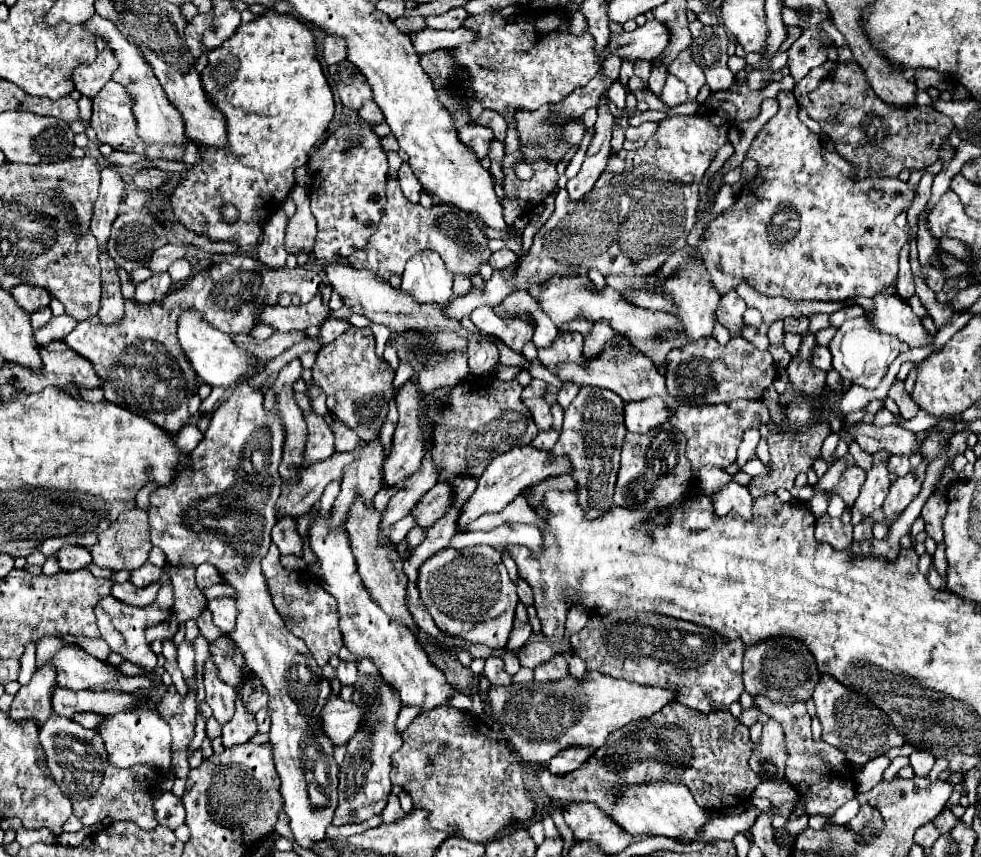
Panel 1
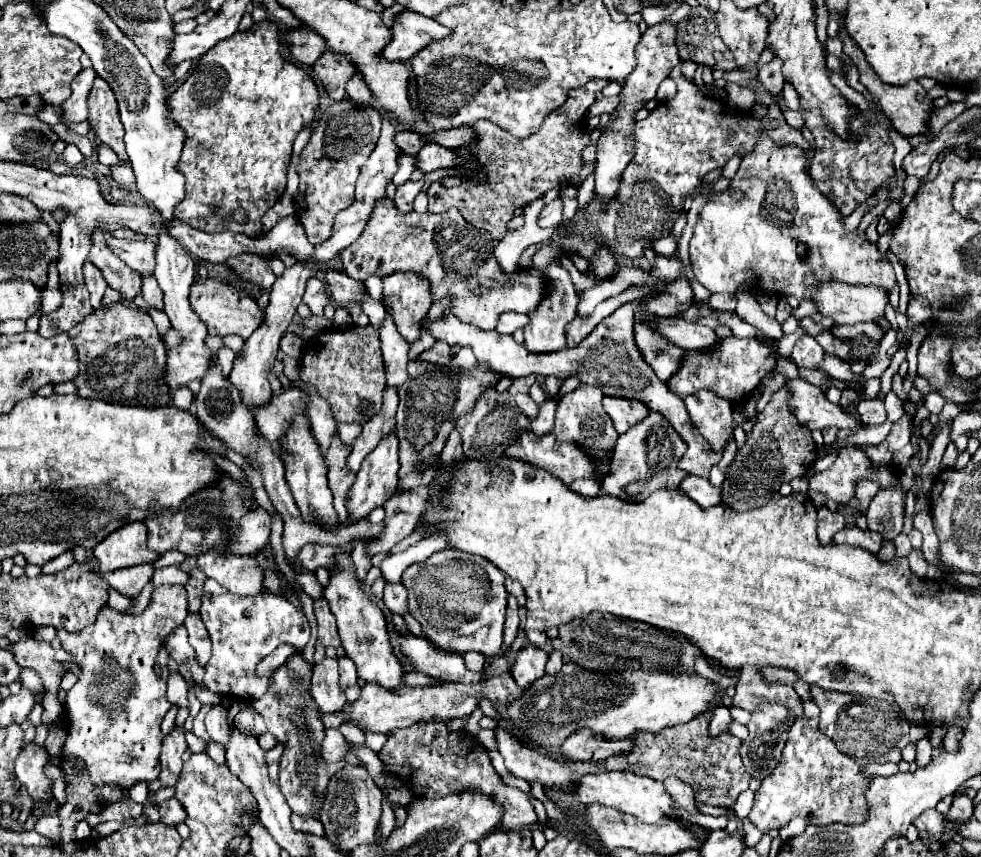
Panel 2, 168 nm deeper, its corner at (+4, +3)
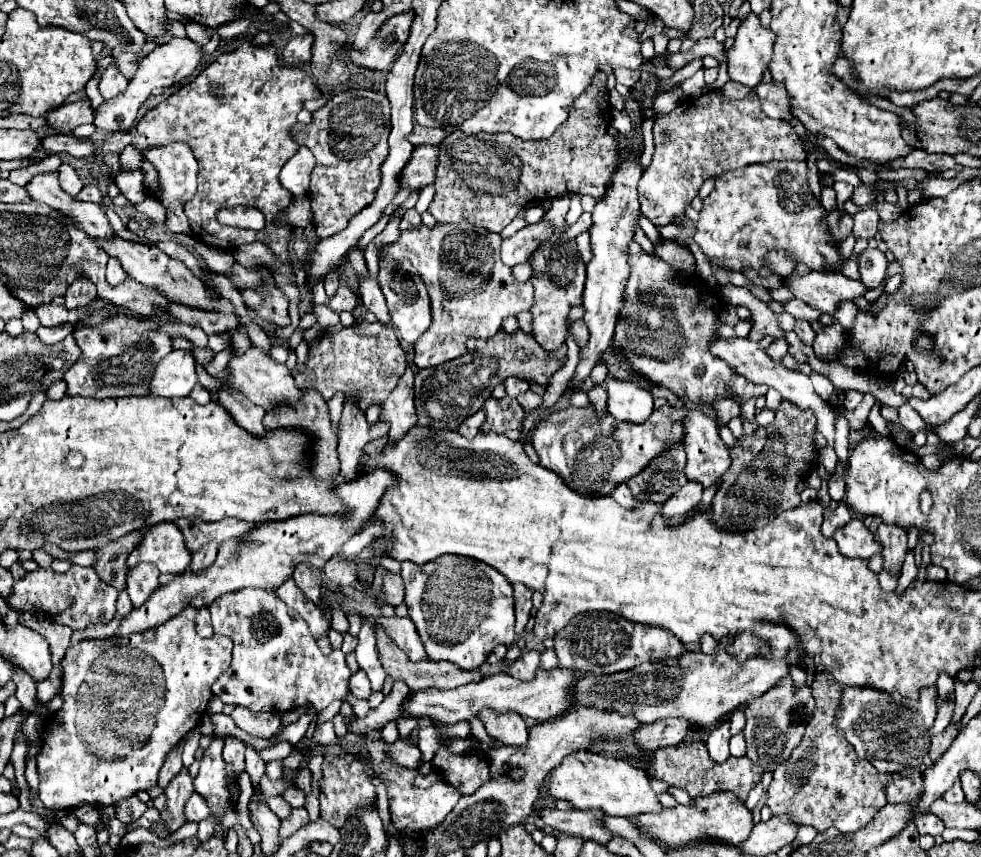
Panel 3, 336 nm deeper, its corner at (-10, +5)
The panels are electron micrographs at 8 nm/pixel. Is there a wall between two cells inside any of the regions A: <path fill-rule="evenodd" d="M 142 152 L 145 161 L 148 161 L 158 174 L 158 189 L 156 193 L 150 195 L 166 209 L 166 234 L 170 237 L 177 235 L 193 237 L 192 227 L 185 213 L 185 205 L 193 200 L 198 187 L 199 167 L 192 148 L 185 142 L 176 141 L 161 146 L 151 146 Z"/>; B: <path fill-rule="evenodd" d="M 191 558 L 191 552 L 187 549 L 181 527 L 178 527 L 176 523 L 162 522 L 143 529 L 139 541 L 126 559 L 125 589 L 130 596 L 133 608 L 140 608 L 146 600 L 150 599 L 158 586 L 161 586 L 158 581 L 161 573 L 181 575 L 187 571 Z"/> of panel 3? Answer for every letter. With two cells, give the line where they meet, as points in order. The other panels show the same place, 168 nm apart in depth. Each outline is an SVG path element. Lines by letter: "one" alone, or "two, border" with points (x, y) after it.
A: one
B: two, border (127, 567), (141, 562), (150, 562), (160, 573)

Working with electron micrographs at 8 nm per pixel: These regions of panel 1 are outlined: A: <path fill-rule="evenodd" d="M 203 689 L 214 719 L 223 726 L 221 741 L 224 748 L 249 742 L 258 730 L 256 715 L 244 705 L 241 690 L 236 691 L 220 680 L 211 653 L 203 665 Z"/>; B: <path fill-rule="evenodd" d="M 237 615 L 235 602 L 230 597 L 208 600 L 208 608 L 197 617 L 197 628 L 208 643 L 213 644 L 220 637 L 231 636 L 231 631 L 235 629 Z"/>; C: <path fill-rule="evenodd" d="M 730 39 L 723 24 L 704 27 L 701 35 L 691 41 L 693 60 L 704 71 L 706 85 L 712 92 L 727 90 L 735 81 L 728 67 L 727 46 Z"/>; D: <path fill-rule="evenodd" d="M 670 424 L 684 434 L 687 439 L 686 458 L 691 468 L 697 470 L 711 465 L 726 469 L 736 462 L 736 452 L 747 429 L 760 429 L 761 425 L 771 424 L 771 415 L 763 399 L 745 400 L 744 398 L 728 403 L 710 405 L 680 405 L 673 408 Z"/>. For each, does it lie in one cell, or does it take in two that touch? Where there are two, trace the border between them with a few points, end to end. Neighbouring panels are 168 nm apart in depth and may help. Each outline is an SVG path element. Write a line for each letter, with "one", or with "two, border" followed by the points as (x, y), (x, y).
A: two, border (237, 691), (234, 699), (233, 715), (222, 725)
B: two, border (208, 608), (212, 615), (212, 622), (224, 635)
C: one
D: one

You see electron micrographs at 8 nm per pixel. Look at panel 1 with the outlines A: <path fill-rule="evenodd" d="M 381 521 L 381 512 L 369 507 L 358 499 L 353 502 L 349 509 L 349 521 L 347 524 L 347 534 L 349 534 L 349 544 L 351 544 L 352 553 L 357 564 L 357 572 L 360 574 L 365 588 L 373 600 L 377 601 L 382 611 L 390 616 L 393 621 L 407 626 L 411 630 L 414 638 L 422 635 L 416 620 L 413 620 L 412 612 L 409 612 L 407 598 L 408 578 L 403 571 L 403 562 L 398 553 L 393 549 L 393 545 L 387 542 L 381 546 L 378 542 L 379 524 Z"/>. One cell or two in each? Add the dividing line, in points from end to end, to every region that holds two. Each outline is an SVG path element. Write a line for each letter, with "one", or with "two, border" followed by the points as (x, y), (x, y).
A: one

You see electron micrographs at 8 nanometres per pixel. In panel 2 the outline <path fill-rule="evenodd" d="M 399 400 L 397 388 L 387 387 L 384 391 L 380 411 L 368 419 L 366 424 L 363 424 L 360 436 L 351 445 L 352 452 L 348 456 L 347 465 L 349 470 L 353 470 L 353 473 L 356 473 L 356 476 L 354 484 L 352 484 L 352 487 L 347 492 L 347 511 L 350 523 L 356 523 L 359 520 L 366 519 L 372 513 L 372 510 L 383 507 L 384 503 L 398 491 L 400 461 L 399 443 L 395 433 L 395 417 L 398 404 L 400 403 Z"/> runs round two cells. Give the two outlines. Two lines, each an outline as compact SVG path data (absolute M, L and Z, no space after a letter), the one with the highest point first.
M387 387L383 395L383 403L380 411L363 424L360 436L352 443L352 452L348 456L347 465L349 470L357 473L364 458L368 457L383 438L395 433L395 417L400 403L397 388Z
M396 433L390 434L364 458L356 473L354 484L347 492L347 511L350 523L366 519L372 510L383 507L384 503L398 491L399 485L399 443Z

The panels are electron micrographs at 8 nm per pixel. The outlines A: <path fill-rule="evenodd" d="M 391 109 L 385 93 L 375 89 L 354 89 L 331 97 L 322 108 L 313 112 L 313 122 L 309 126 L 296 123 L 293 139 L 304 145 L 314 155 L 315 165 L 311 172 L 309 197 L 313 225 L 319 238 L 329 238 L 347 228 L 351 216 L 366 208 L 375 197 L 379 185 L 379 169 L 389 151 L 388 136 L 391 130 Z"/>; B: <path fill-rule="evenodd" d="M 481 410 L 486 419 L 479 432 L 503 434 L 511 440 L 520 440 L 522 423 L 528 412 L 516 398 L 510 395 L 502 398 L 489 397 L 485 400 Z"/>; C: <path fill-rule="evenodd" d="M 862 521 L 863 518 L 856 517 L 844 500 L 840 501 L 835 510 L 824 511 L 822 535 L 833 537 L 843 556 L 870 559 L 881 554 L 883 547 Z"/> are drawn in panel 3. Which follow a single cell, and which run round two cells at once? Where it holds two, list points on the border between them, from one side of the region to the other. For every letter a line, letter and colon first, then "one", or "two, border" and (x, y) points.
A: one
B: one
C: two, border (854, 515), (843, 525), (833, 536)

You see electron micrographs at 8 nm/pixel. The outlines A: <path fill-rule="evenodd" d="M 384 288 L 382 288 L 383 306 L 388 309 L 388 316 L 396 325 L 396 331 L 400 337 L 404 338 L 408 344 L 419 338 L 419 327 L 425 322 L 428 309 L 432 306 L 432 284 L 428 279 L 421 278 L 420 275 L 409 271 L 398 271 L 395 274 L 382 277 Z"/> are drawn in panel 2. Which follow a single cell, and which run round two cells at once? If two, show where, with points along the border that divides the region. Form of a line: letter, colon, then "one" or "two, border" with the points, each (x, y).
A: one

